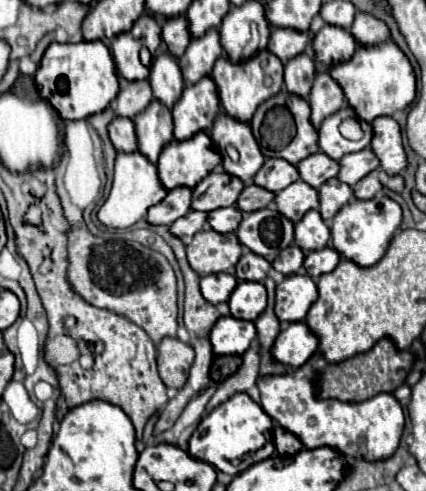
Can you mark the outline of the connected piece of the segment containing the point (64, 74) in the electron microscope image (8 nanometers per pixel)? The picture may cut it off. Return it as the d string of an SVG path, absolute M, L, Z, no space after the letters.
M103 41L51 43L35 73L39 95L47 99L63 119L87 119L109 107L117 97L119 77L111 49Z

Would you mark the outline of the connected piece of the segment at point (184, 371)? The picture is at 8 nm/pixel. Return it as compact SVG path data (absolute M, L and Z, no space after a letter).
M165 337L165 341L161 341L157 349L157 365L163 383L167 387L181 389L187 383L193 359L195 359L195 351L191 345L175 337Z

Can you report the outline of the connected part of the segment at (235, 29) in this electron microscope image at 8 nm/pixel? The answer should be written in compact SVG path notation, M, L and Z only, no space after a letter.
M247 1L245 5L231 7L221 23L221 45L227 51L231 61L241 61L245 43L249 41L249 23L257 23L261 33L261 47L267 47L269 41L269 21L265 17L265 7L259 1Z

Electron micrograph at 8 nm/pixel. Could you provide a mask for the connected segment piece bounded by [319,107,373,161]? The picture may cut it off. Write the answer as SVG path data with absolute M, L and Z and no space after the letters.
M343 107L343 109L339 109L337 113L329 115L329 117L323 121L323 125L319 127L319 147L321 147L321 151L327 153L329 157L337 159L337 161L339 161L343 155L347 155L347 153L365 149L365 147L371 143L371 139L373 139L373 127L371 127L371 123L363 123L365 135L363 135L363 139L359 139L359 141L349 141L349 139L345 139L345 137L339 133L341 121L347 119L347 117L351 117L351 115L353 115L353 109L351 109L351 107Z

